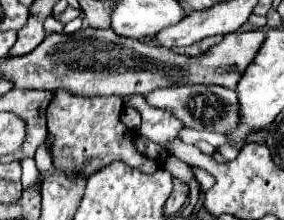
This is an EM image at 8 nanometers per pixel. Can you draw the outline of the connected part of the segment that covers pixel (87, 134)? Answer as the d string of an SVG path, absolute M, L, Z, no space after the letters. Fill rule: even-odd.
M57 90L57 96L47 110L49 152L53 156L53 168L83 178L89 178L93 172L113 162L123 162L147 174L159 170L159 164L153 158L147 158L137 150L135 146L137 132L129 130L121 122L121 112L123 112L121 96L81 98L65 90Z

